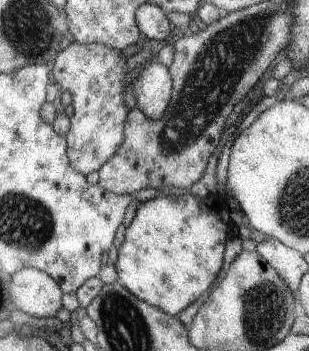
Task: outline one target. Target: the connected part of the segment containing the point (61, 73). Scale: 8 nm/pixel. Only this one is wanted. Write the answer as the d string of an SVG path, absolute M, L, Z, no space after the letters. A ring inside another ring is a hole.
M72 40L50 63L57 86L68 90L72 96L73 113L65 134L67 158L71 166L84 176L96 172L124 138L124 120L129 110L124 105L124 94L120 90L120 80L124 78L124 60L120 54L120 50L112 50L102 44L78 44Z

